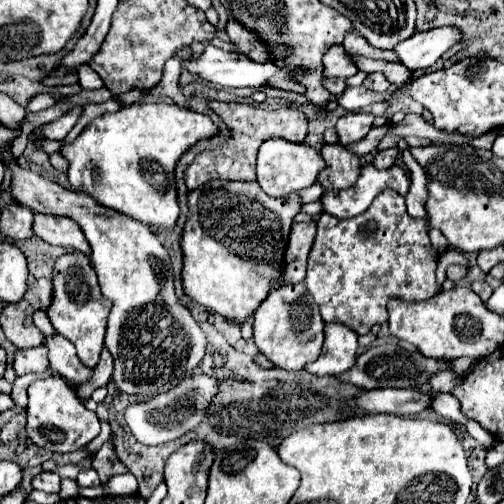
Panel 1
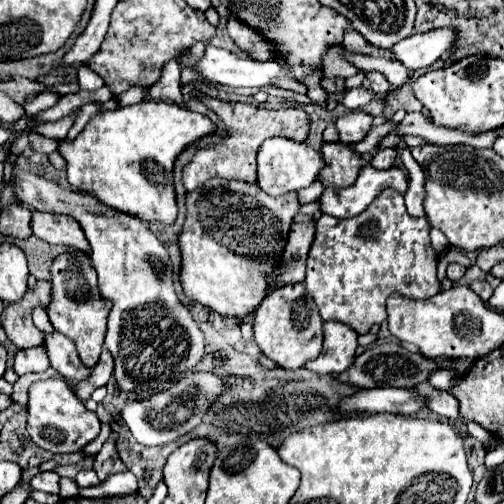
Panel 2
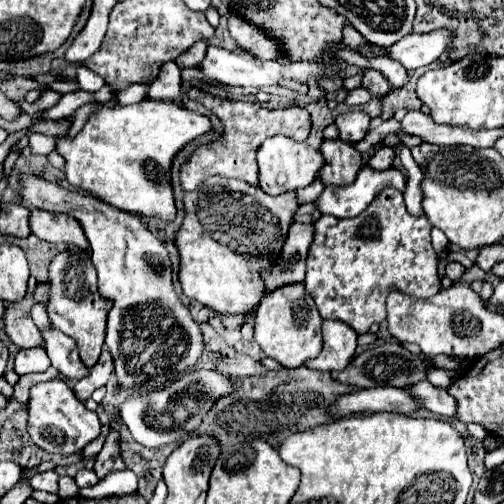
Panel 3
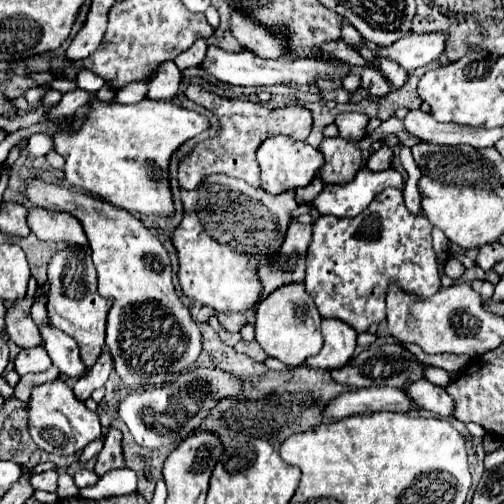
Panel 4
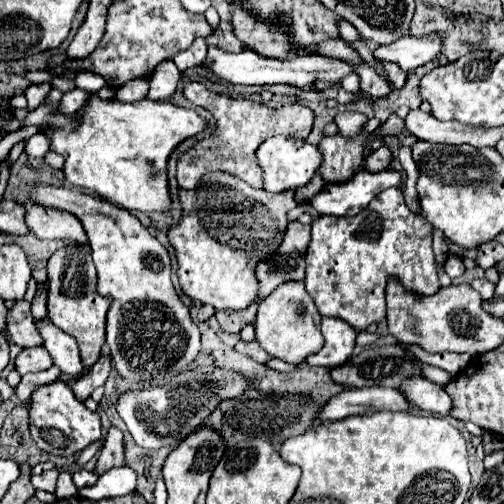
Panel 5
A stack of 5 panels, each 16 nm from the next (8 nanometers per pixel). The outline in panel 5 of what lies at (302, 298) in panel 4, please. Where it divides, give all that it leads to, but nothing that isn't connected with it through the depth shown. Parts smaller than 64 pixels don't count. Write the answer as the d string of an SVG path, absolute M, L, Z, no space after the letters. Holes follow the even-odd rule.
M288 282L260 302L254 322L256 340L268 354L290 364L300 364L306 360L308 354L318 352L324 344L324 336L320 332L320 318L322 316L312 296L306 292L304 282Z

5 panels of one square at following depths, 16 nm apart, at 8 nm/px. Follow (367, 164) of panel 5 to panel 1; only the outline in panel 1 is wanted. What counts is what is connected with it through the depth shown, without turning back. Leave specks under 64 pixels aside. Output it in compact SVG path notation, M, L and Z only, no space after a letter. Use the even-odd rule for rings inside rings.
M388 148L388 150L380 150L374 160L372 160L372 166L376 168L392 168L394 166L394 160L398 156L398 148Z

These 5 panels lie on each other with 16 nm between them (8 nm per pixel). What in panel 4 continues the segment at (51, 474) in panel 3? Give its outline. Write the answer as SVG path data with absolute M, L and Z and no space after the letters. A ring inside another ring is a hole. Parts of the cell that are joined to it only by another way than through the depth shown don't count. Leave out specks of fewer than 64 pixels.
M48 470L42 474L34 474L30 478L34 490L46 490L46 492L56 492L56 480L58 480L58 472L56 470Z

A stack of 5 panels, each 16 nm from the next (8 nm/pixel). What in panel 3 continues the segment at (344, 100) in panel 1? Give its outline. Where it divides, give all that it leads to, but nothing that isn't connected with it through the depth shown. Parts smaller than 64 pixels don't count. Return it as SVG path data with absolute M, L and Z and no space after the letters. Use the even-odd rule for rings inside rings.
M356 88L356 90L348 92L346 104L348 104L348 106L358 106L358 104L364 104L364 102L368 102L368 100L372 100L372 94L370 94L368 90L364 90L364 88Z

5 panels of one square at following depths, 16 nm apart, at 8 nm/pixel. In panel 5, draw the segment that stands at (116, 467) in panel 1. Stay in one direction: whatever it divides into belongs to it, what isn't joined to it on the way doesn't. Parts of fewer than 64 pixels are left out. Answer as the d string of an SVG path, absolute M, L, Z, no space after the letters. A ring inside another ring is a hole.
M110 426L104 448L98 456L98 464L96 464L96 474L102 474L114 466L124 464L124 432L116 426Z

